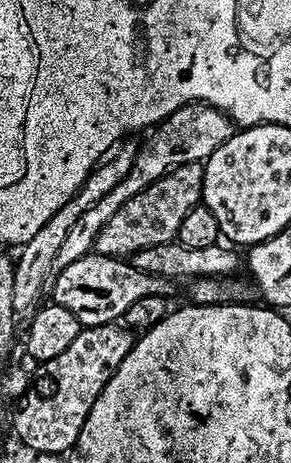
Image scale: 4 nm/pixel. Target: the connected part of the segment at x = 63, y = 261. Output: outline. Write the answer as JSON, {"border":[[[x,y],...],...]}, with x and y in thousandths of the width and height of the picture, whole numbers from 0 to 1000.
{"border":[[[663,218],[595,240],[509,287],[512,305],[474,317],[450,367],[436,367],[436,378],[395,400],[395,410],[381,410],[381,419],[354,419],[354,428],[340,428],[326,445],[309,445],[268,471],[258,488],[244,488],[230,514],[216,514],[216,531],[203,531],[203,549],[182,568],[186,581],[227,579],[244,575],[244,566],[309,551],[340,514],[340,497],[354,497],[354,488],[368,488],[368,479],[381,479],[381,469],[423,454],[423,445],[436,445],[436,436],[450,436],[464,419],[491,419],[505,402],[546,393],[546,384],[560,384],[615,359],[687,354],[715,346],[718,337],[739,333],[739,324],[753,324],[753,315],[766,315],[766,307],[780,307],[780,298],[794,298],[811,283],[811,270],[777,244],[687,218]]]}

